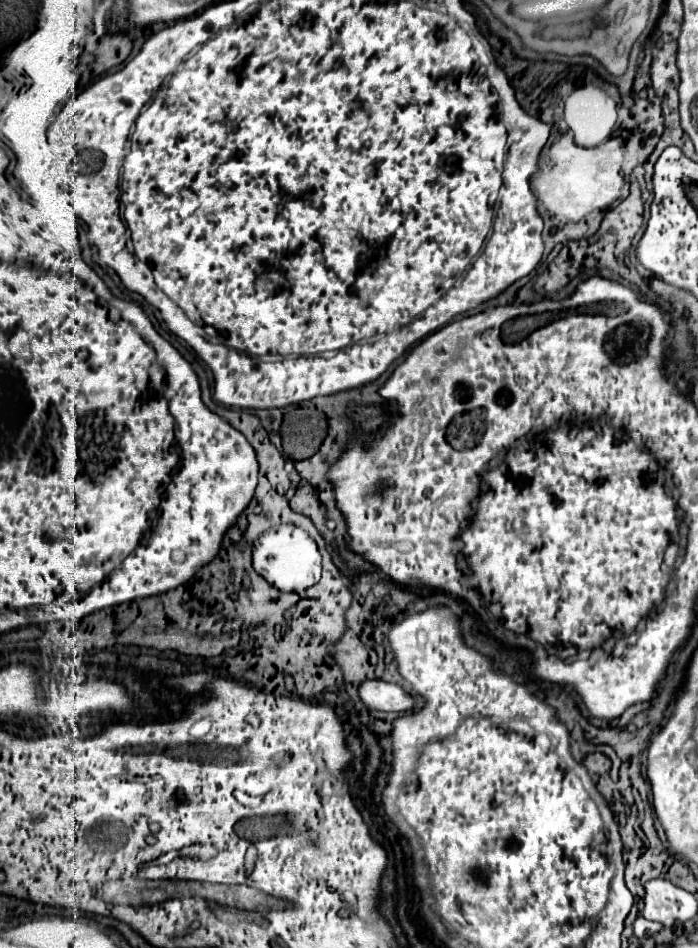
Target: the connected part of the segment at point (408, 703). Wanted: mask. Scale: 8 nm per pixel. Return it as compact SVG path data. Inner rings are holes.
M377 678L359 684L359 698L367 708L379 712L405 712L413 708L413 698L401 686Z

